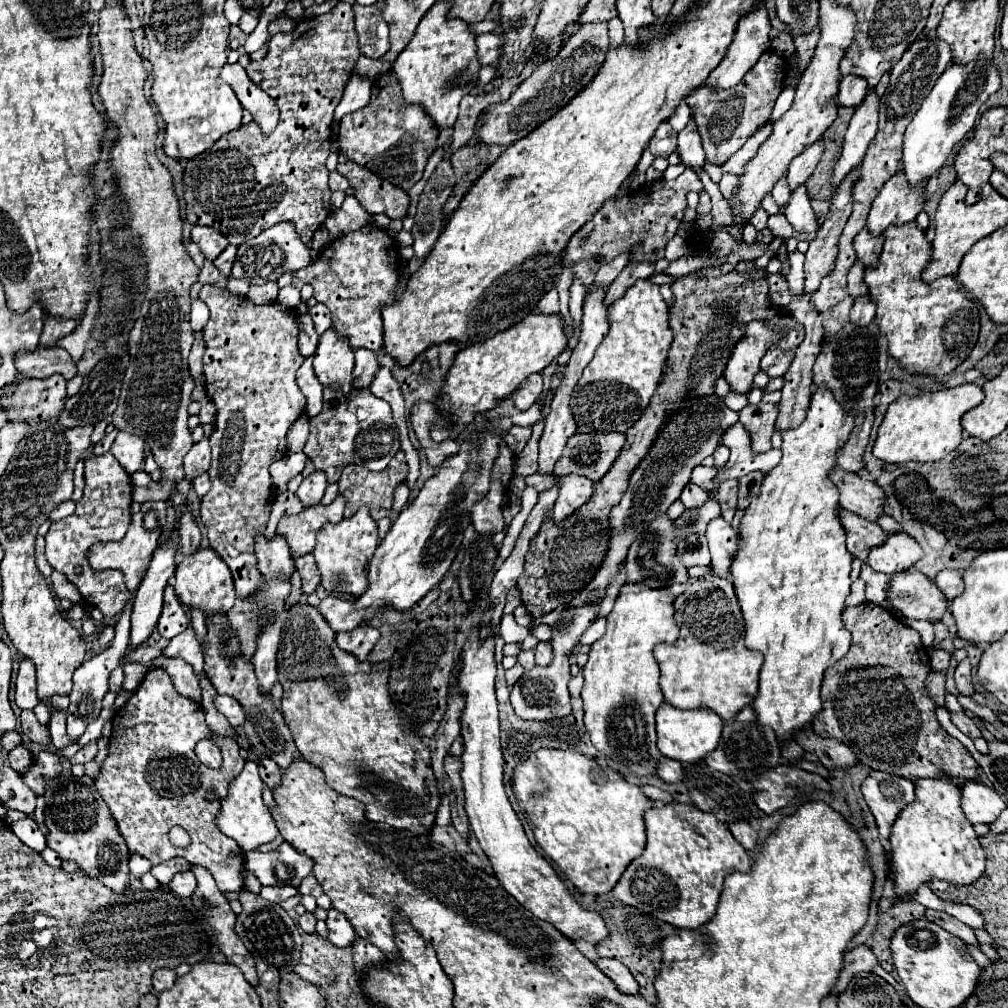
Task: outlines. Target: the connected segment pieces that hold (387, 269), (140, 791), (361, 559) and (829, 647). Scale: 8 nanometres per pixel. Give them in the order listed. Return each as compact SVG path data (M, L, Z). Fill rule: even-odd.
M366 226L334 240L322 250L320 258L298 270L296 276L314 288L314 298L326 304L332 312L332 328L348 336L354 350L366 348L376 354L382 352L382 312L380 306L396 298L400 280L401 259L396 254L396 242L386 230Z
M150 668L138 690L114 714L108 758L96 778L96 788L110 806L128 850L142 854L152 864L182 856L190 864L208 868L220 892L240 892L244 888L242 850L214 826L220 802L206 800L208 792L226 798L230 782L242 772L246 762L238 750L236 740L216 736L208 728L202 706L180 696L164 668ZM204 738L214 740L222 752L222 766L216 770L204 766L194 754L196 742ZM172 826L188 832L188 848L176 848L170 842L168 830Z
M362 506L352 518L344 518L338 524L326 524L316 536L316 548L314 558L322 572L322 586L330 594L344 594L358 598L366 592L368 586L368 562L374 556L374 550L378 546L378 526L370 518L368 506Z
M816 386L804 422L794 430L782 432L782 460L764 476L760 494L744 510L740 524L740 550L732 562L730 574L746 622L746 646L764 654L760 690L752 708L758 714L758 722L772 726L780 740L788 740L802 730L810 724L810 718L822 710L822 674L850 648L850 632L844 628L840 614L852 584L852 556L846 550L846 530L838 520L840 492L828 474L838 466L838 450L846 444L852 428L854 414L848 414L834 400L828 386Z

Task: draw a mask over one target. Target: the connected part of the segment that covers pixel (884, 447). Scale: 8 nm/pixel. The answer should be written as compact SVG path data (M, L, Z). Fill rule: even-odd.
M962 384L938 392L922 392L918 396L900 396L888 406L888 412L878 428L878 438L872 454L886 462L936 462L942 460L962 442L962 416L984 400L984 390L978 384Z

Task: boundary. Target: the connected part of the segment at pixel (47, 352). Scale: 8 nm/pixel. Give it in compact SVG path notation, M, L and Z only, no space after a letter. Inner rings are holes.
M38 346L32 352L20 350L18 354L14 354L14 364L18 374L26 378L46 378L52 374L62 374L66 380L72 380L76 376L74 360L66 350L58 346Z

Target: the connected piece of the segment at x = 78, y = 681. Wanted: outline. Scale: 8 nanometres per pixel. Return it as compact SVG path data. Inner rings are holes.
M132 600L126 604L124 612L120 614L120 620L118 620L118 624L116 624L116 636L114 636L112 644L110 644L104 652L100 652L100 654L96 654L94 658L86 660L86 662L74 672L74 688L72 688L72 692L70 692L68 728L66 728L66 734L68 734L68 738L70 738L72 742L76 742L76 740L84 734L86 726L88 726L92 720L96 720L96 718L100 716L102 698L104 698L104 694L108 692L108 676L110 676L110 672L112 672L114 668L120 666L120 660L122 660L122 656L124 656L126 650L128 650L128 642L130 642L130 612L132 612Z

